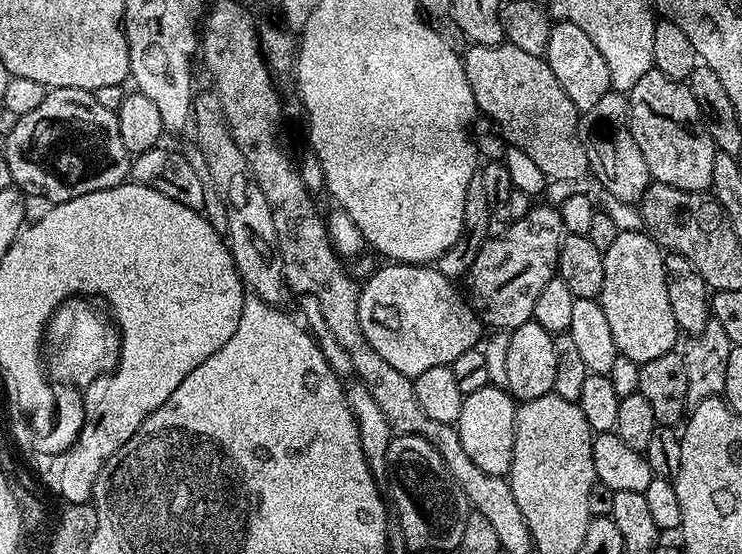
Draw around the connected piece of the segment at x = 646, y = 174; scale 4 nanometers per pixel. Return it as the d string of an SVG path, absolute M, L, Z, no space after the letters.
M609 90L595 106L590 106L590 110L583 113L582 132L588 166L591 175L596 175L597 185L622 202L635 205L653 183L653 178L646 166L646 158L642 158L642 150L638 150L638 142L634 142L627 95Z

